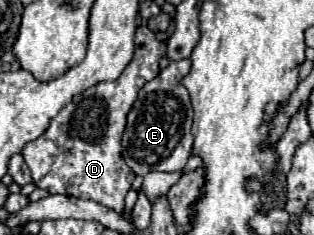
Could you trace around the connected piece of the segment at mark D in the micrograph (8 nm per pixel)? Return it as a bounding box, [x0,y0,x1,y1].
[22,27,166,213]

